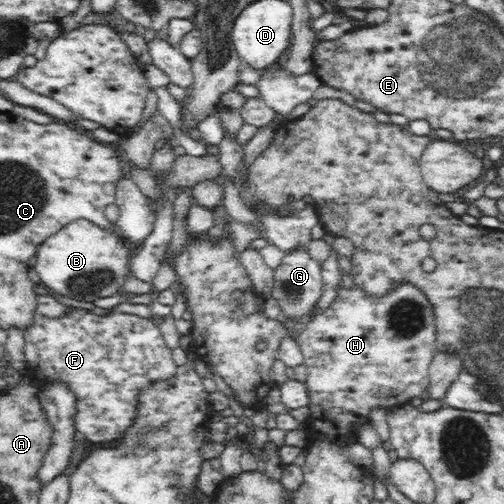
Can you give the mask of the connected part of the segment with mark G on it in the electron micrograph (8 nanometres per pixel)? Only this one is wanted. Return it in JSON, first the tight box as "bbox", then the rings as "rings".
{"bbox":[270,249,323,321],"rings":[[[292,249],[287,252],[283,257],[281,264],[275,268],[273,289],[270,296],[274,297],[276,304],[280,305],[282,313],[286,318],[291,321],[299,319],[304,314],[311,314],[311,318],[315,315],[312,314],[314,303],[322,296],[323,291],[323,278],[321,276],[321,266],[312,259],[306,249]]]}

